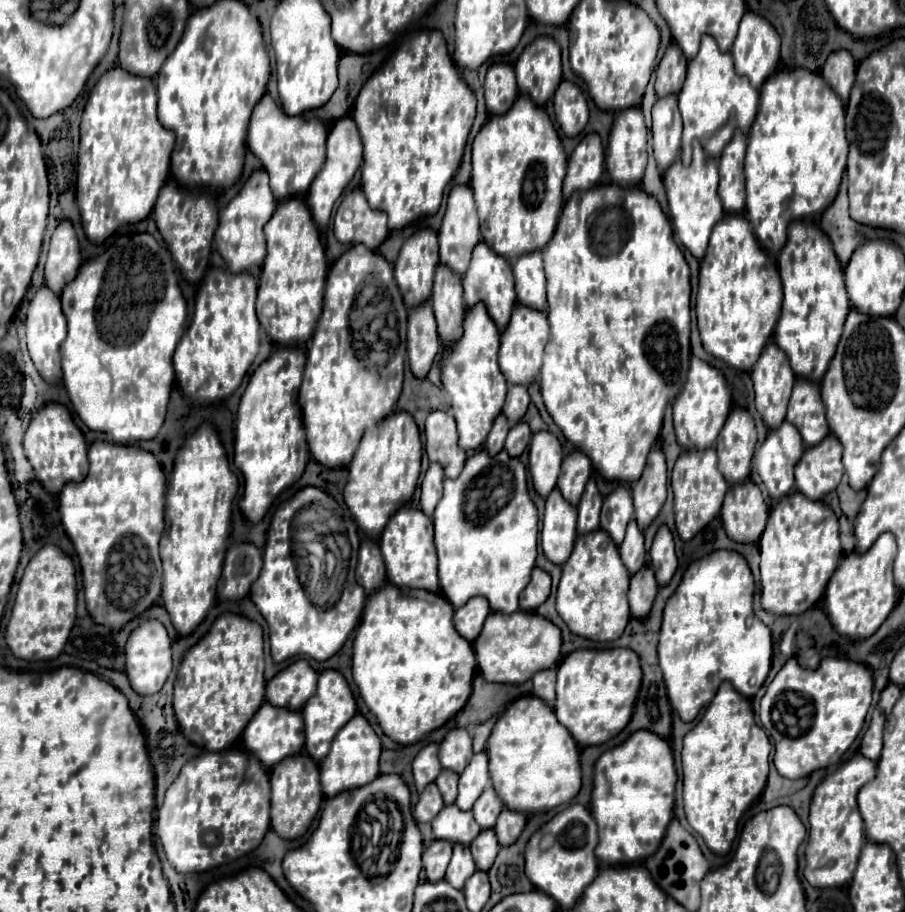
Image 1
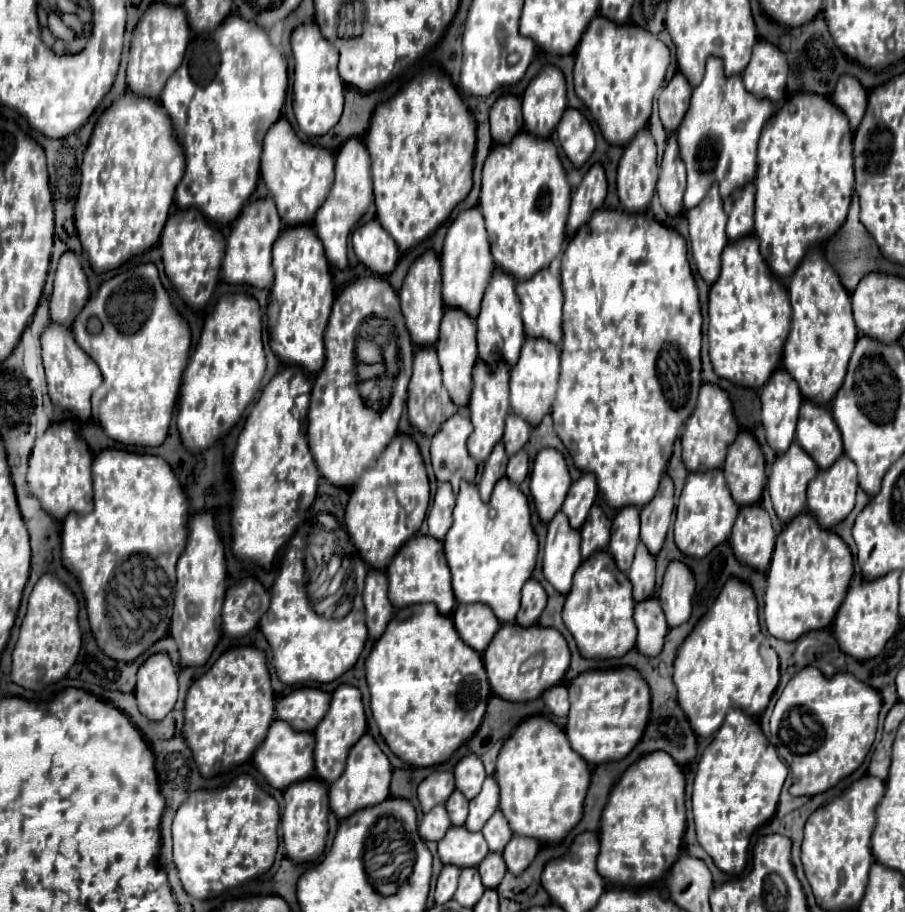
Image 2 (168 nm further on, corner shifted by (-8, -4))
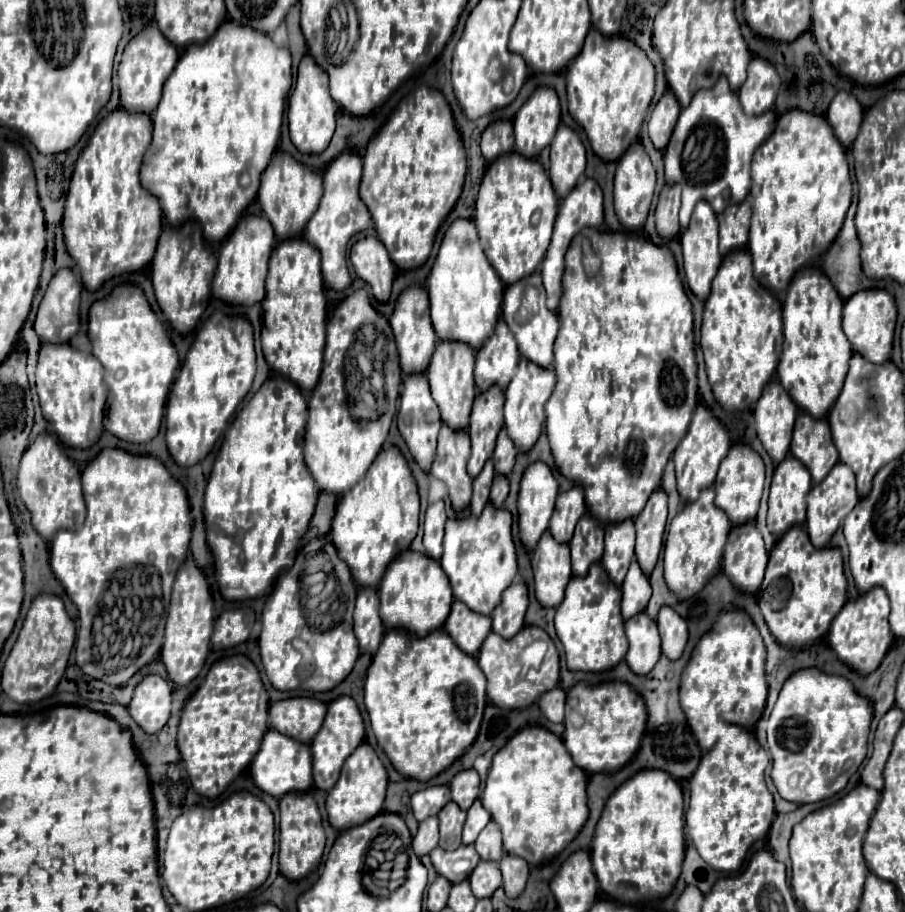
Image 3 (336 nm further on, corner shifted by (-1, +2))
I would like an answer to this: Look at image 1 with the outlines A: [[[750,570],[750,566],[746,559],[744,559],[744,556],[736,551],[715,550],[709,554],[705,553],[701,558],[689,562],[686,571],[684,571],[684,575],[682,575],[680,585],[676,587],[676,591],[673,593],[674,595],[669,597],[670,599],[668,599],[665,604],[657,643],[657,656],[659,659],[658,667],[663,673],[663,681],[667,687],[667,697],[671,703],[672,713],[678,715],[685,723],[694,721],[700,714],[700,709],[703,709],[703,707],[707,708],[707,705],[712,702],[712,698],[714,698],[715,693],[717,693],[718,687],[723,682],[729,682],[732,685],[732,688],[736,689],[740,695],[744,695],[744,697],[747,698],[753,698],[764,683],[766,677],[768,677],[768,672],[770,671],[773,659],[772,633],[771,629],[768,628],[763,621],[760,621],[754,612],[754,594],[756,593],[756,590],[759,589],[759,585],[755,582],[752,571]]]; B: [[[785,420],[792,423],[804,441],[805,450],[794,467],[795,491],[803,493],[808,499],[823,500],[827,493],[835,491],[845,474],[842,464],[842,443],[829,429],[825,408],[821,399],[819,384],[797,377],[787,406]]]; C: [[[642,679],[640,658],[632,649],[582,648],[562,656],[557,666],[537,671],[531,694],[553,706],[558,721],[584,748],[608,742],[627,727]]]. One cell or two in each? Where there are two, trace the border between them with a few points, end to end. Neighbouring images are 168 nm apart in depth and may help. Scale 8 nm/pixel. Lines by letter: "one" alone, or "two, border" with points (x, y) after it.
A: one
B: two, border (831, 432), (818, 444), (805, 448)
C: two, border (555, 667), (556, 692), (553, 705)

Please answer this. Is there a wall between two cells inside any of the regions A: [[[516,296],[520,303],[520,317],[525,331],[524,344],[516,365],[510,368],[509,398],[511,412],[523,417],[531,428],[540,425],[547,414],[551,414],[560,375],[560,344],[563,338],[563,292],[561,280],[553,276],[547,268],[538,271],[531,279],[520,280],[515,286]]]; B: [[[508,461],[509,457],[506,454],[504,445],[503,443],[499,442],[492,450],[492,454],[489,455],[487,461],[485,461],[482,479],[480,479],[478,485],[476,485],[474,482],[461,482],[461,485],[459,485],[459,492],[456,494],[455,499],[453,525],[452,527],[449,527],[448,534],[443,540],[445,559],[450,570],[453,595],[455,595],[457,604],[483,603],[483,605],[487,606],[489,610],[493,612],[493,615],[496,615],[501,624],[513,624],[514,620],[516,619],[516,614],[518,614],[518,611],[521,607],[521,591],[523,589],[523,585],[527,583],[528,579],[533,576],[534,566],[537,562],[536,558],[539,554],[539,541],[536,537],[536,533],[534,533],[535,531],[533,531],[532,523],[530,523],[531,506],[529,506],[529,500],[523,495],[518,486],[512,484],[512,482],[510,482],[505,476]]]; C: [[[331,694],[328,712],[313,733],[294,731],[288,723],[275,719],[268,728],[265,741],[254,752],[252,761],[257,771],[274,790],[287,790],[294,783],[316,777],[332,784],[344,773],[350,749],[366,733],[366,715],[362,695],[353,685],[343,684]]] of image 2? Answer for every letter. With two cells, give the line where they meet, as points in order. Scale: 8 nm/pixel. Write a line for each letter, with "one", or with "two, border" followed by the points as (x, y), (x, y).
A: two, border (525, 336), (543, 338), (559, 346)
B: two, border (505, 476), (495, 483), (487, 502), (479, 496), (477, 485)
C: two, border (313, 733), (313, 755), (314, 776)

